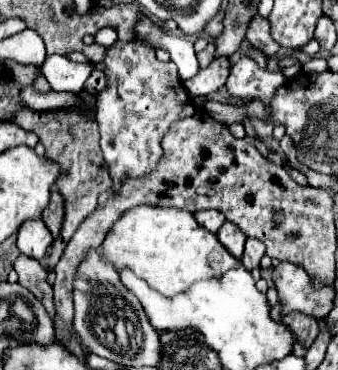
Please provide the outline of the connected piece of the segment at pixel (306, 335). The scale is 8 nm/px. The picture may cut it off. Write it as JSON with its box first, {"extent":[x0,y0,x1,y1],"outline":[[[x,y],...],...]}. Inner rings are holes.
{"extent":[273,302,319,354],"outline":[[[277,302],[273,306],[273,318],[277,318],[279,322],[285,320],[287,326],[293,326],[293,334],[297,334],[297,346],[293,348],[293,354],[305,354],[309,350],[309,346],[313,344],[313,340],[319,334],[319,326],[317,320],[313,316],[307,316],[303,312],[291,312],[291,314],[281,314],[281,302]]]}

